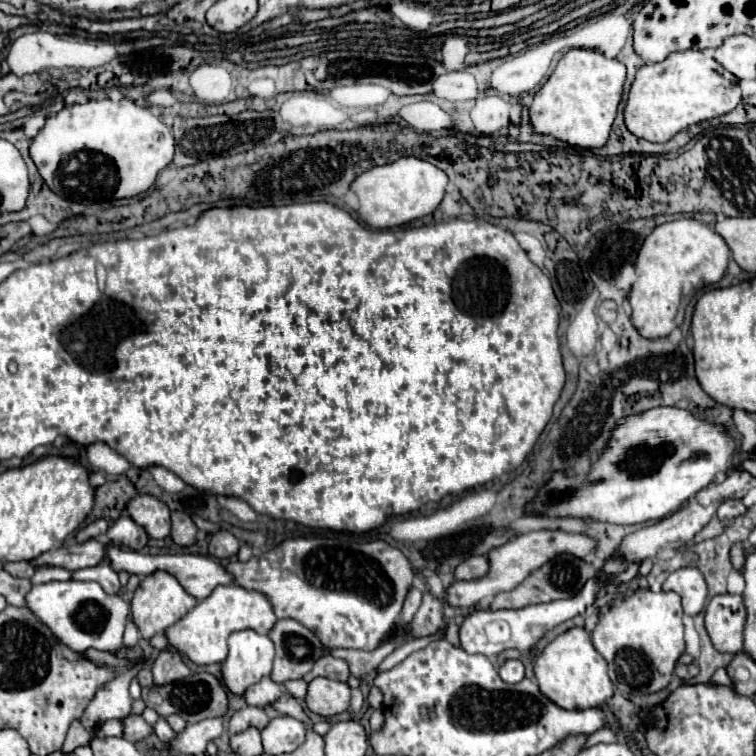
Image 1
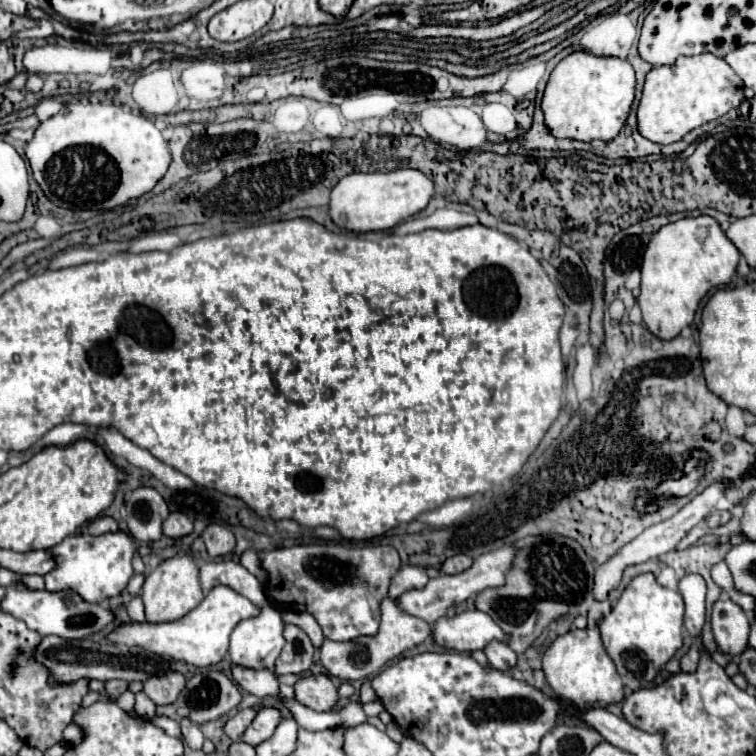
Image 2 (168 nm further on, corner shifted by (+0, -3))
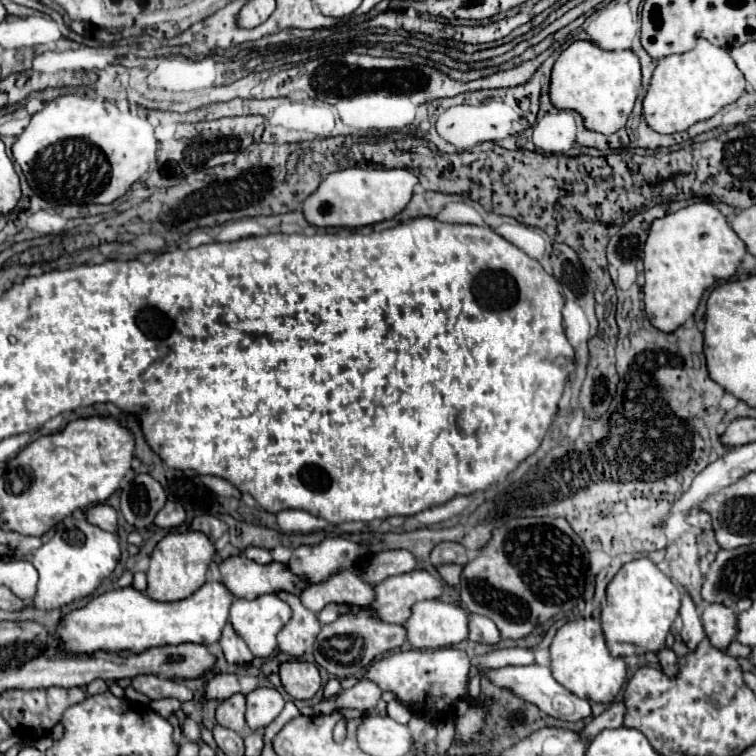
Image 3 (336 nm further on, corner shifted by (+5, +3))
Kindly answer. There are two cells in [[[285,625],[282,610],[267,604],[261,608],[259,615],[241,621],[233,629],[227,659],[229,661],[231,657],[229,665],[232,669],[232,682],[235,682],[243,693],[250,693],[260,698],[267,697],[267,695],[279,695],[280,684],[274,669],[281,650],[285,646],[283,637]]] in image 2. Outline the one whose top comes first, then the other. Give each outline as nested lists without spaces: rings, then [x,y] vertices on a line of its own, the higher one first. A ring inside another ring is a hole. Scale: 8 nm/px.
[[[270,604],[262,607],[261,612],[256,617],[238,623],[230,635],[230,646],[228,646],[227,654],[228,661],[231,657],[229,665],[238,664],[246,668],[254,668],[254,670],[269,669],[269,671],[274,671],[277,659],[283,646],[285,646],[283,637],[285,625],[282,619],[282,610]]]
[[[238,664],[231,665],[232,682],[244,693],[264,698],[267,695],[279,695],[280,684],[274,671],[269,669],[254,670]]]

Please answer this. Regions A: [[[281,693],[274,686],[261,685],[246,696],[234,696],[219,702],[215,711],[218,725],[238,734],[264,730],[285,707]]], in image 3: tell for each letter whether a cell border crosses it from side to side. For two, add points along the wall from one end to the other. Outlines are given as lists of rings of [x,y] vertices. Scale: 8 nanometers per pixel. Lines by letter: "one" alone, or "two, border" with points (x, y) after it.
A: two, border (245, 696), (244, 718), (248, 730)

